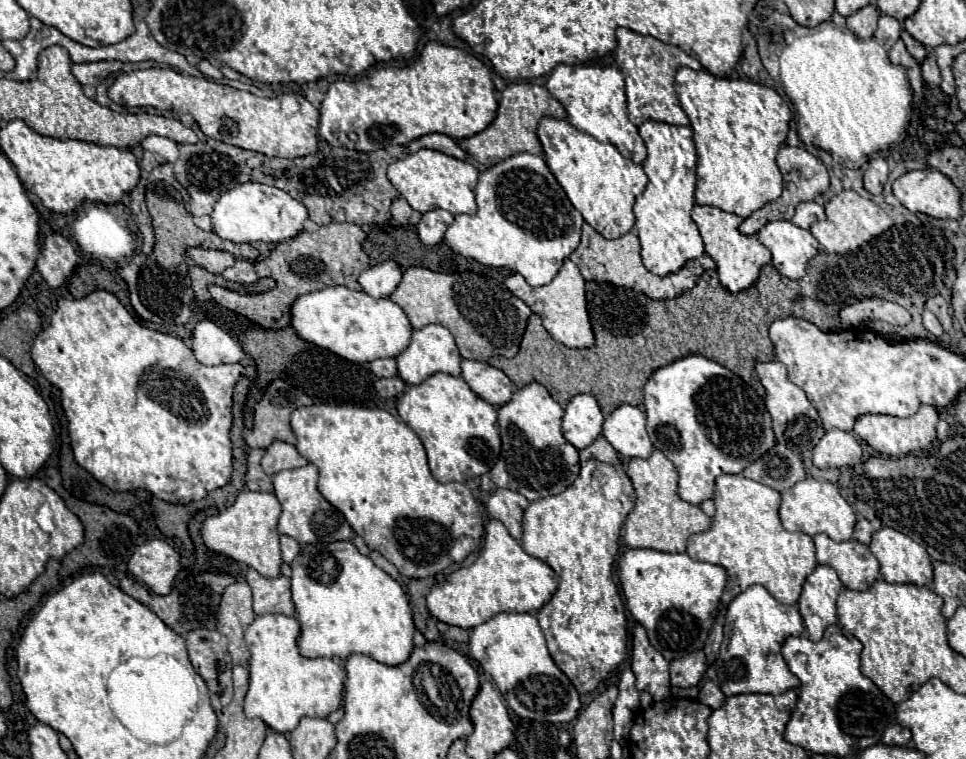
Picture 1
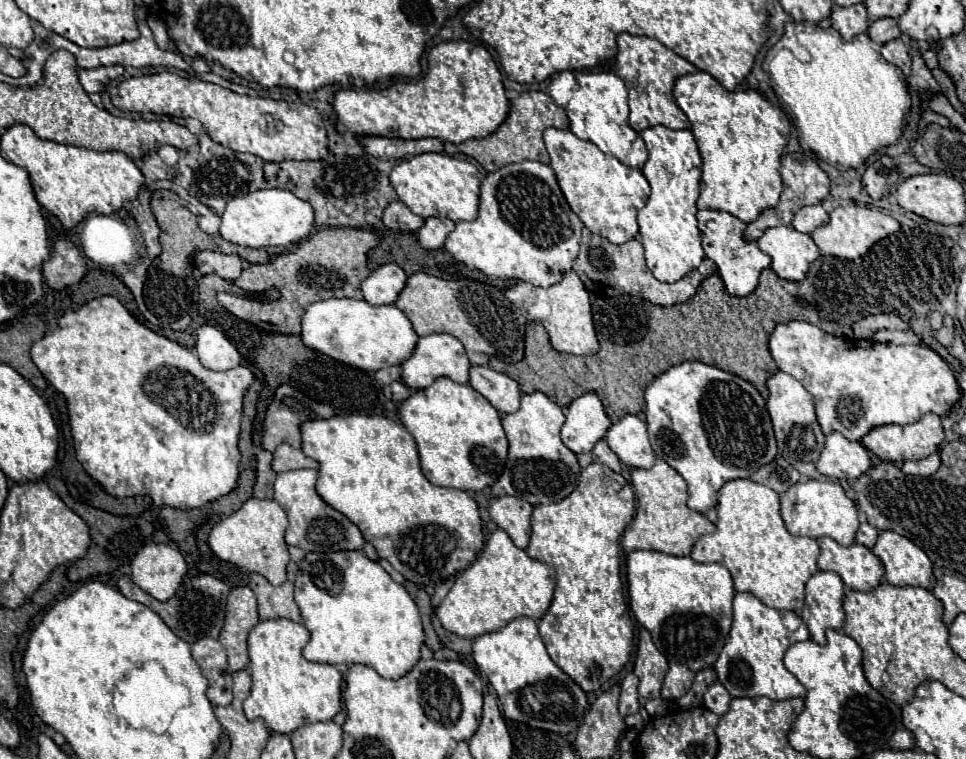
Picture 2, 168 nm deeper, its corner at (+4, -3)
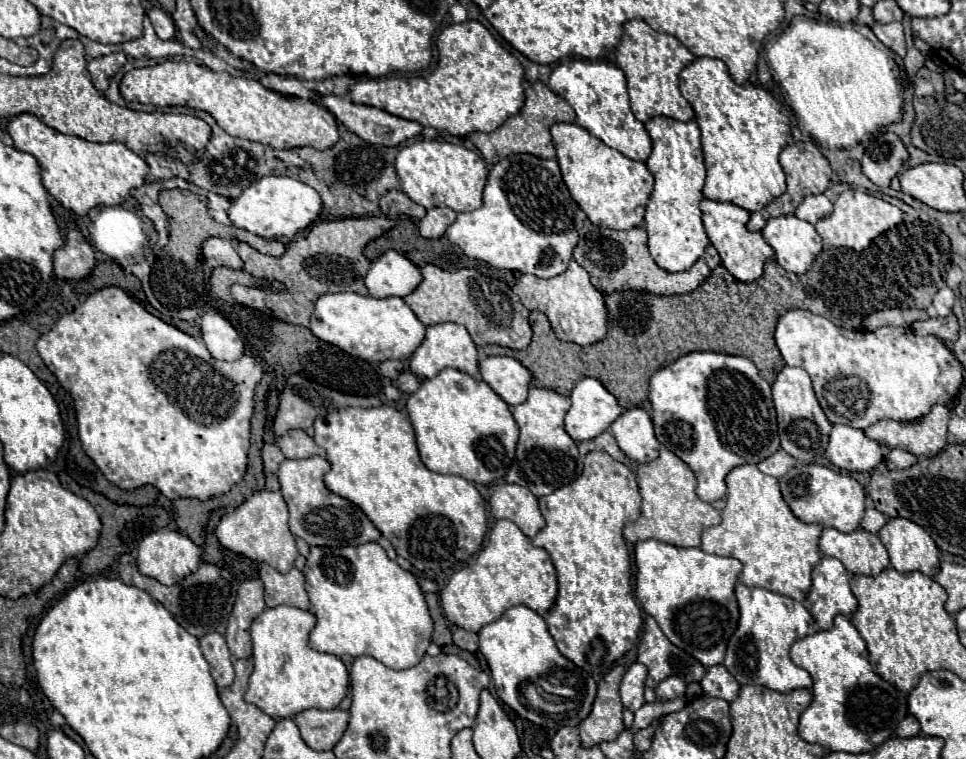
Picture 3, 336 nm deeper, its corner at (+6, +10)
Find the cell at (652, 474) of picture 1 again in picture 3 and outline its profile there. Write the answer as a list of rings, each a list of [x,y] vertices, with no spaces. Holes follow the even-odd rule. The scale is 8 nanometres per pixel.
[[[662,448],[654,462],[638,466],[638,486],[642,496],[640,516],[624,526],[624,538],[630,544],[656,538],[674,546],[700,546],[702,530],[720,522],[720,512],[696,496],[696,476],[692,470],[668,448]]]

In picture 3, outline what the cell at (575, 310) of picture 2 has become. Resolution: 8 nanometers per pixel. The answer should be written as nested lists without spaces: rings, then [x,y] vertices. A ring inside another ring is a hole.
[[[570,260],[566,272],[548,280],[536,278],[532,274],[522,274],[512,286],[512,290],[528,310],[538,310],[548,316],[558,340],[574,342],[580,346],[590,346],[590,344],[604,340],[608,332],[606,328],[608,312],[606,312],[602,294],[590,284],[588,272],[576,260]]]

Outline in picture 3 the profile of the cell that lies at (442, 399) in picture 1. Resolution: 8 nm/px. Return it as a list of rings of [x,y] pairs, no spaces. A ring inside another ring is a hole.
[[[444,368],[434,378],[422,380],[420,388],[408,396],[406,410],[416,432],[420,458],[432,472],[456,474],[480,484],[506,474],[518,430],[510,406],[484,380]]]

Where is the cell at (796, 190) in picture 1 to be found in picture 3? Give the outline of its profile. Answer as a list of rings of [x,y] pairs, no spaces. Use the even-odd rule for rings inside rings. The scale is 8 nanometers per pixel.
[[[794,142],[794,144],[788,144],[782,154],[780,154],[780,164],[784,168],[784,174],[786,174],[786,182],[788,182],[788,188],[786,192],[772,200],[770,204],[766,204],[762,210],[758,212],[752,212],[750,214],[750,220],[748,220],[748,230],[762,230],[766,226],[766,222],[774,216],[784,216],[784,214],[794,214],[796,206],[808,196],[808,194],[822,194],[828,184],[830,184],[830,164],[828,160],[820,154],[820,150],[812,144],[812,142]]]

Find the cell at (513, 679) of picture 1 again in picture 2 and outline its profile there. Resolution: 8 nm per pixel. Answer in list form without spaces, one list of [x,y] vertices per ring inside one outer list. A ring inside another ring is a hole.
[[[518,617],[504,629],[474,639],[472,657],[498,693],[506,717],[552,733],[572,733],[588,711],[586,693],[546,653],[538,625],[530,617]]]

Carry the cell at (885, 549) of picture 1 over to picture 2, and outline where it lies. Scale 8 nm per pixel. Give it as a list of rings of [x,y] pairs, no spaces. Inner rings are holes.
[[[880,531],[872,553],[884,563],[884,577],[890,585],[912,585],[928,591],[934,589],[934,565],[928,555],[910,539],[894,531]]]

